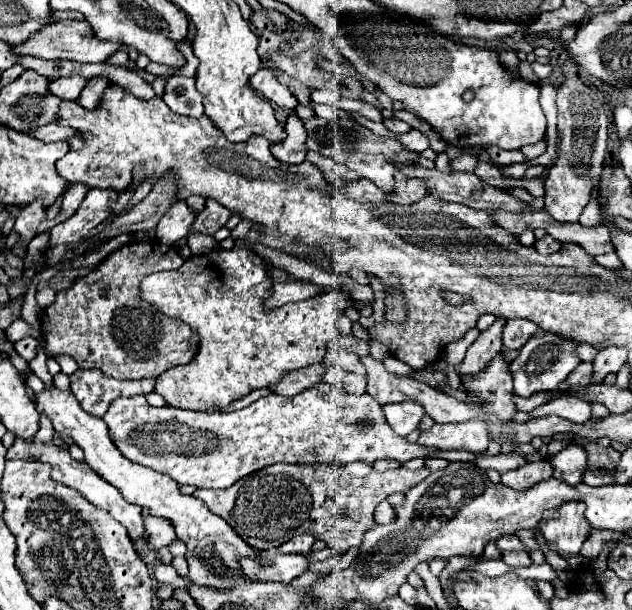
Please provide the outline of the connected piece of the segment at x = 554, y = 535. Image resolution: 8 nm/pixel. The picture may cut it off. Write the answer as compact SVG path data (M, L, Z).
M570 501L570 505L562 505L558 513L550 513L550 517L542 517L542 537L546 543L556 545L562 553L580 553L584 539L588 537L590 525L586 525L584 517L586 505Z

